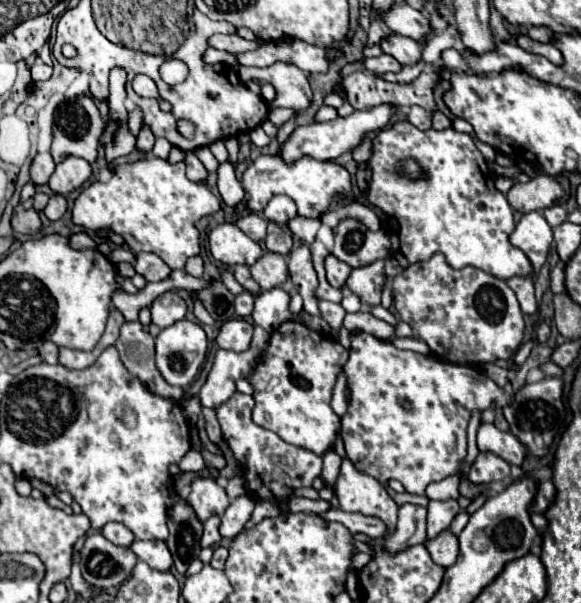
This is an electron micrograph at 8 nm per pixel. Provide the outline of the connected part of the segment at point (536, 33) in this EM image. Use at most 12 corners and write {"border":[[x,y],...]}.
{"border":[[530,26],[526,34],[538,42],[550,42],[552,30]]}

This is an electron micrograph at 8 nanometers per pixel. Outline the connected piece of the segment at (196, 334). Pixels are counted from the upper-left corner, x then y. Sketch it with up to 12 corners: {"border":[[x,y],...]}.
{"border":[[178,320],[156,336],[156,366],[190,388],[206,358],[198,322]]}

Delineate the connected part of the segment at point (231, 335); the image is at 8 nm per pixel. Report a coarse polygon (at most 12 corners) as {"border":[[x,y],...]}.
{"border":[[232,318],[220,326],[216,344],[244,352],[250,346],[252,324]]}

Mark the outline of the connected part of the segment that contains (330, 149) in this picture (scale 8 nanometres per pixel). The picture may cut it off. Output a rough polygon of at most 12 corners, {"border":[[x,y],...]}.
{"border":[[390,106],[298,126],[280,146],[286,164],[336,160],[382,130]]}

